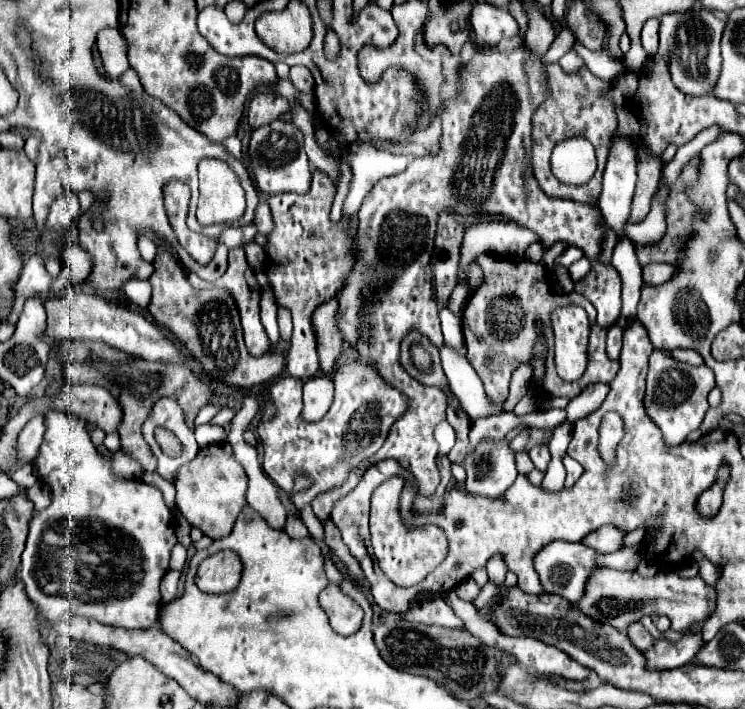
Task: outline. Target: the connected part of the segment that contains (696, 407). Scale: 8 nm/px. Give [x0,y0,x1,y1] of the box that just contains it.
[644,350,714,447]

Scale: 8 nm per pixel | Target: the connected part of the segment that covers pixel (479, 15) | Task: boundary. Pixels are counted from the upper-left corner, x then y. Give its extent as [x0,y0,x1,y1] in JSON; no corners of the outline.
[468,2,518,46]

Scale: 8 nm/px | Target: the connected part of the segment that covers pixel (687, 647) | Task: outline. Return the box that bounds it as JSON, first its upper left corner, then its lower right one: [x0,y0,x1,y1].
[644,634,702,670]

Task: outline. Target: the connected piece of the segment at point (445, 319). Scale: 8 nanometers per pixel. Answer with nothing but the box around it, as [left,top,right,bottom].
[438,306,466,354]

